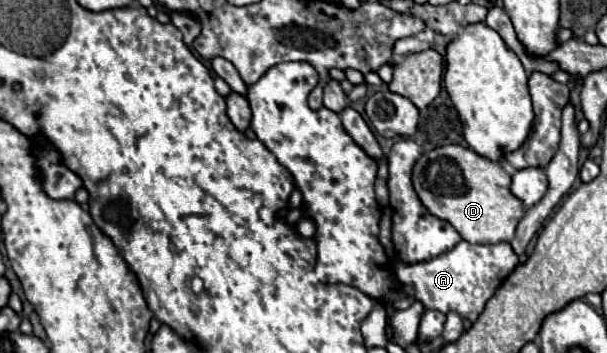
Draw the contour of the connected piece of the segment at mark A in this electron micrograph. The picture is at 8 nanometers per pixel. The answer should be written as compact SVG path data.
M461 240L453 250L443 252L441 256L421 262L421 264L403 264L397 262L397 278L403 284L415 288L413 300L421 300L425 308L439 312L457 312L469 322L475 322L483 312L487 300L495 294L501 282L519 266L519 256L509 242L497 244L469 244Z

